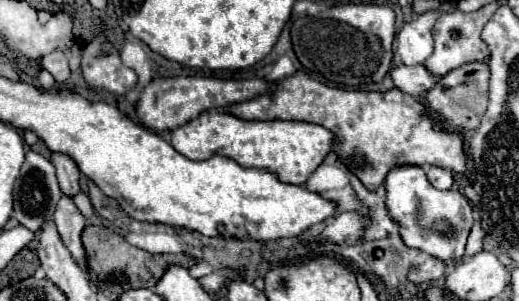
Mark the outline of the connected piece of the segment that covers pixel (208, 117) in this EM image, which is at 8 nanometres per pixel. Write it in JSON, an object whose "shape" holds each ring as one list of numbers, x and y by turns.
{"shape":[[203,111,197,119,177,127,171,133,171,145,181,155,185,155,193,161,205,161,217,153,217,155,225,155,225,157,237,161,241,167,269,169,269,171,277,173,283,183,293,183,293,185,305,183,317,171,317,167,331,153,333,141,335,141,335,133,331,133,329,129,325,129,321,125,301,123,301,121,243,121,243,119,237,119,223,111]]}

